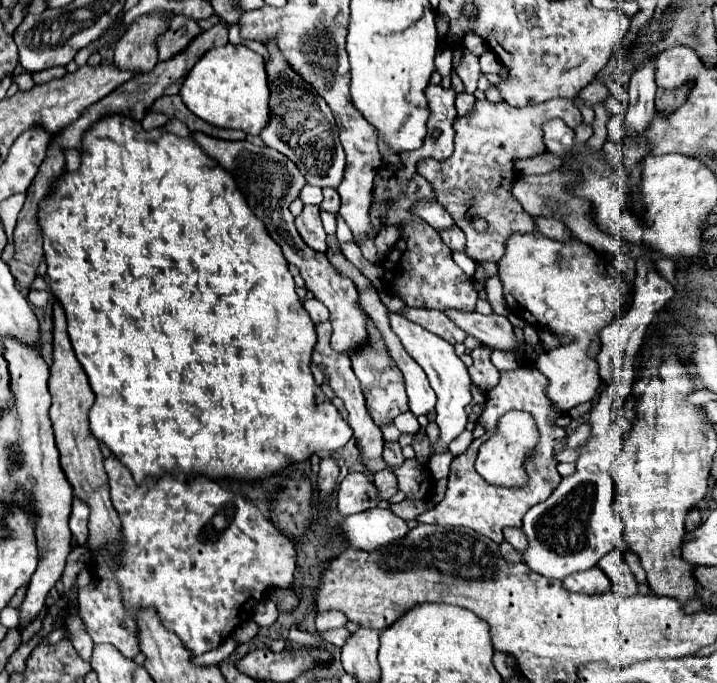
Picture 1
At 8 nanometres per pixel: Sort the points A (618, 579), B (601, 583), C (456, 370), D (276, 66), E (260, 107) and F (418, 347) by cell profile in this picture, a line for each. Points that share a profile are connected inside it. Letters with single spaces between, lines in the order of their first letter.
A
B
C F
D
E

